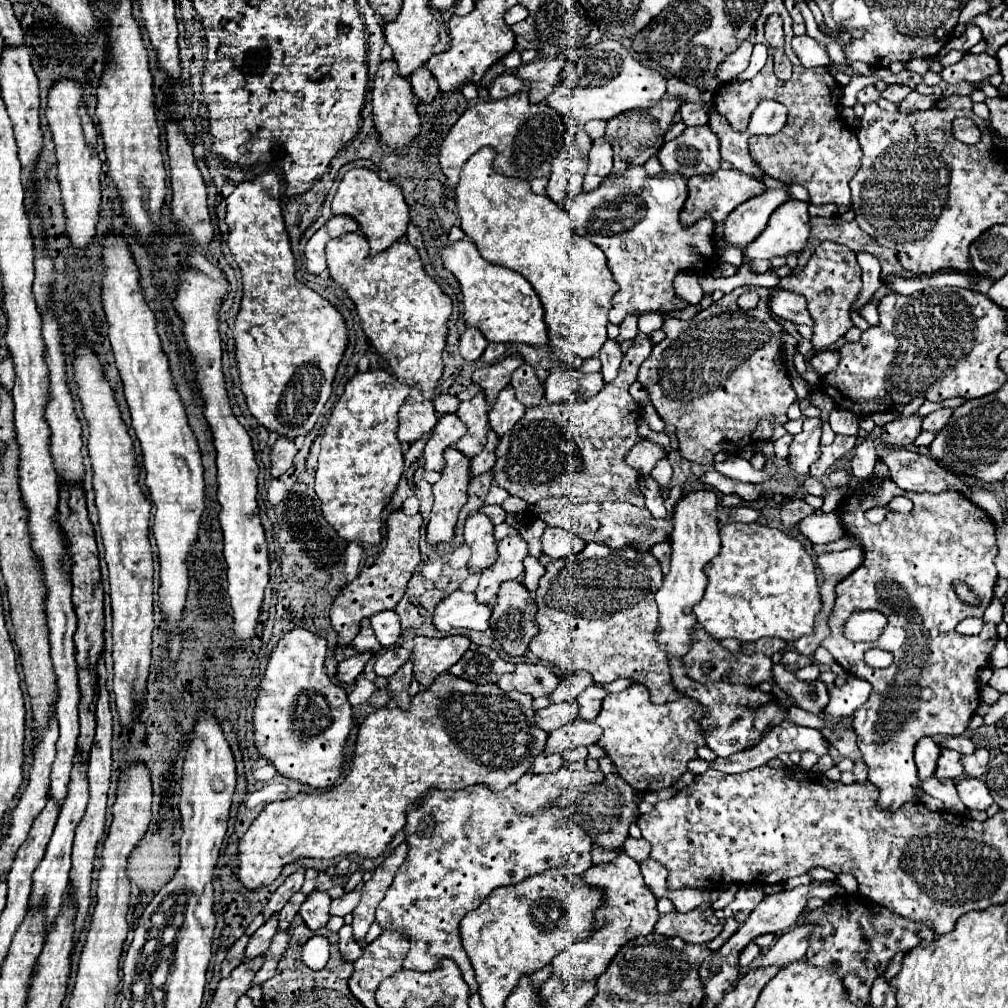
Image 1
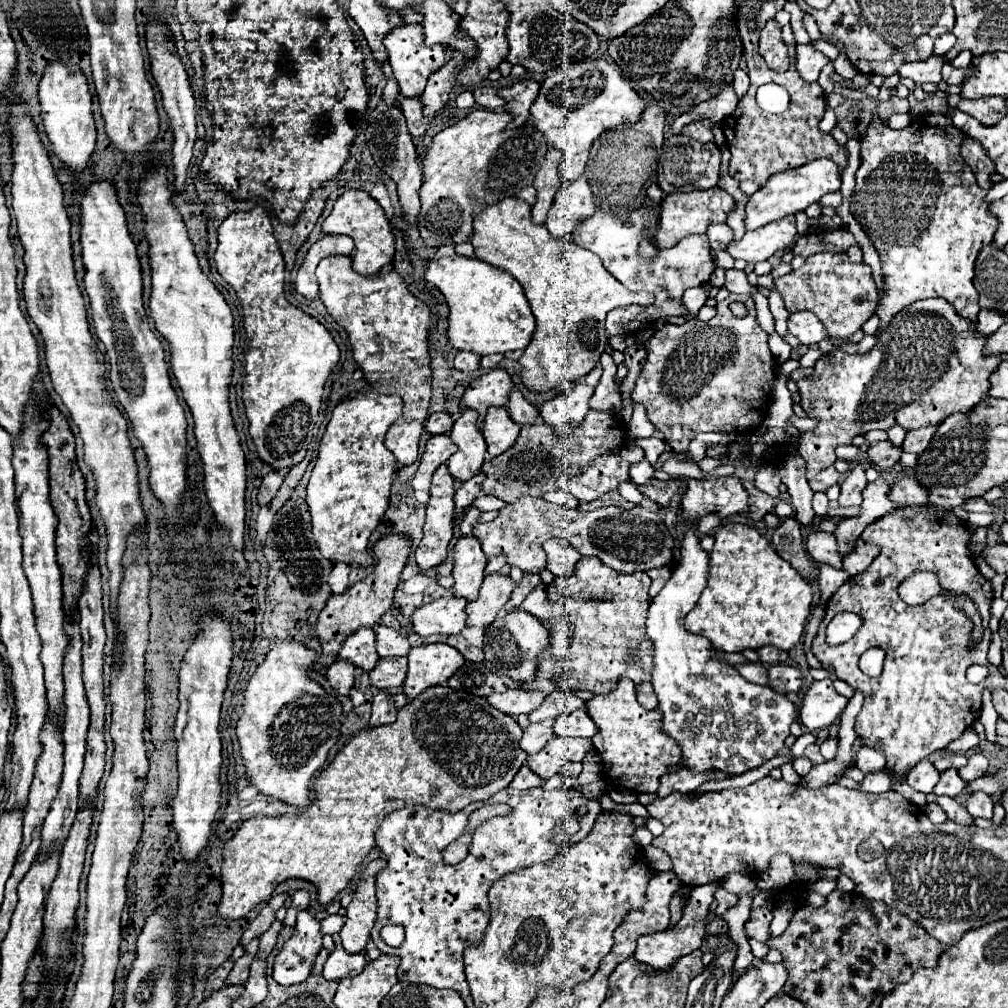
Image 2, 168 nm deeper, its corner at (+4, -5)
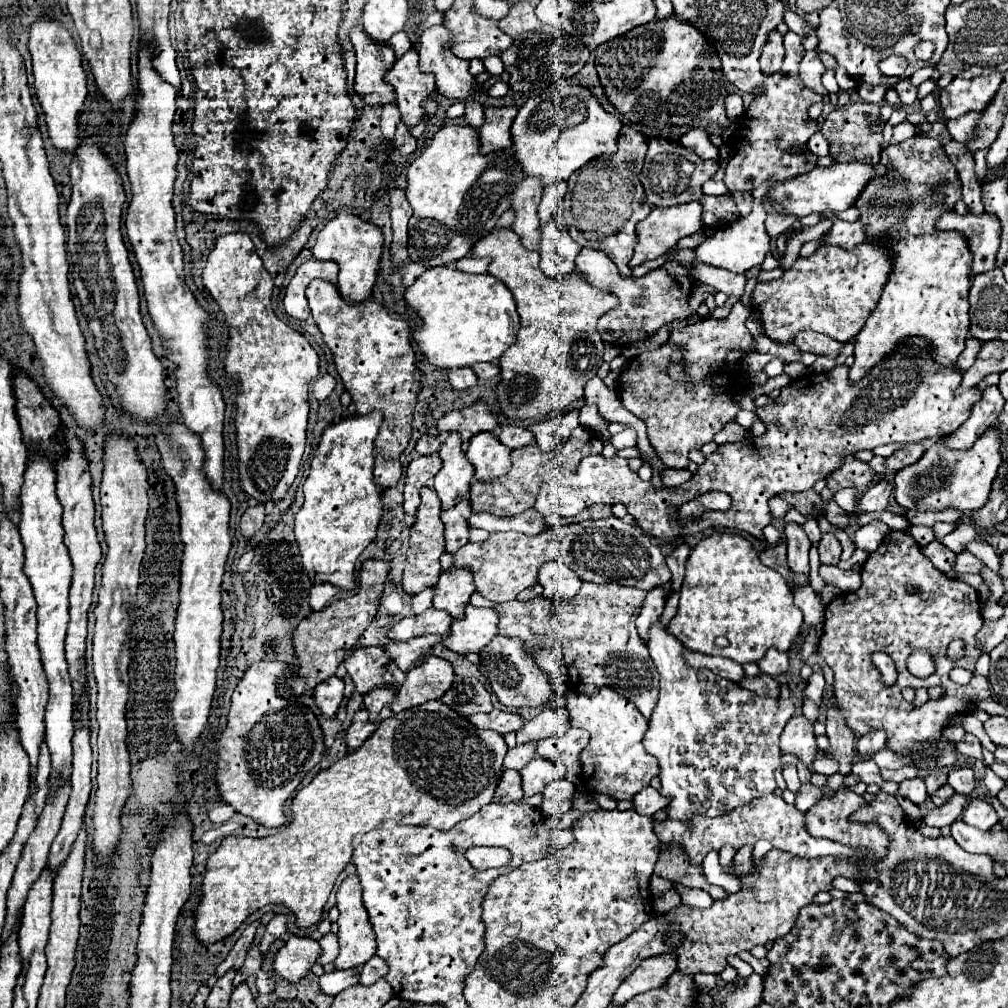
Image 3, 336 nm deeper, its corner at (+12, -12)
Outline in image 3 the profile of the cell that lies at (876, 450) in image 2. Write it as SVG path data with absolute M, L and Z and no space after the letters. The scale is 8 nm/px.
M847 458L847 462L843 462L843 466L839 470L835 470L835 474L829 476L827 486L837 492L841 488L847 486L855 486L859 492L865 492L869 484L873 484L877 480L877 472L869 466L869 462L861 462L857 458Z

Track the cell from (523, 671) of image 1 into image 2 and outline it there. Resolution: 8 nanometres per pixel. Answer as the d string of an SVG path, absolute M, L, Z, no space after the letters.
M507 689L505 693L493 693L487 697L489 705L503 711L505 715L517 717L521 713L531 713L545 699L541 691L523 691L523 689Z

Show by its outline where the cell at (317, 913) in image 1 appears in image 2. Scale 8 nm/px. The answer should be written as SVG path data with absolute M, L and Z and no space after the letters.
M301 911L297 915L297 925L291 939L287 939L275 957L273 979L279 985L303 983L311 973L315 957L321 949L323 935L319 921L313 919L309 911Z

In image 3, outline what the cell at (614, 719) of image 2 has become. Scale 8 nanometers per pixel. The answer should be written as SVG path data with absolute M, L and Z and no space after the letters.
M601 688L595 696L571 692L567 694L567 712L571 726L591 734L589 746L579 754L587 792L605 794L613 800L631 800L659 774L655 756L643 750L643 734L647 732L649 722L631 702L627 702L627 698L611 688Z

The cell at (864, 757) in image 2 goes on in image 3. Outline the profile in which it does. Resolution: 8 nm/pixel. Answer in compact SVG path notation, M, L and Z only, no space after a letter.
M869 732L865 736L859 738L857 742L857 754L863 760L871 760L871 754L875 754L875 750L881 750L885 746L887 736L883 732Z

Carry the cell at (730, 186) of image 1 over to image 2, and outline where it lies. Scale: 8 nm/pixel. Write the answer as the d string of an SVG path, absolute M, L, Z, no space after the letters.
M719 187L707 189L707 191L691 191L691 193L671 193L661 201L661 215L659 215L659 225L657 233L653 239L653 245L657 249L667 249L679 243L687 235L695 233L705 233L707 225L711 223L725 223L729 211L733 211L735 201L729 193L725 193Z

